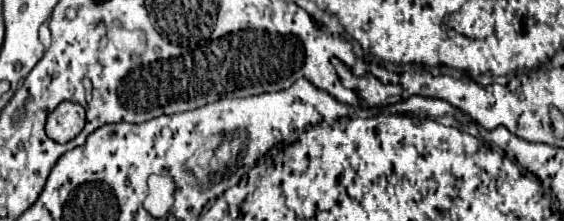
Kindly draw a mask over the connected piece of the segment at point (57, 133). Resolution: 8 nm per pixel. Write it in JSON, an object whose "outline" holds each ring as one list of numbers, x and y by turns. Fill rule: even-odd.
{"outline":[[62,102,48,114,46,134,48,138,66,144,76,138,84,128,84,108,76,102]]}

